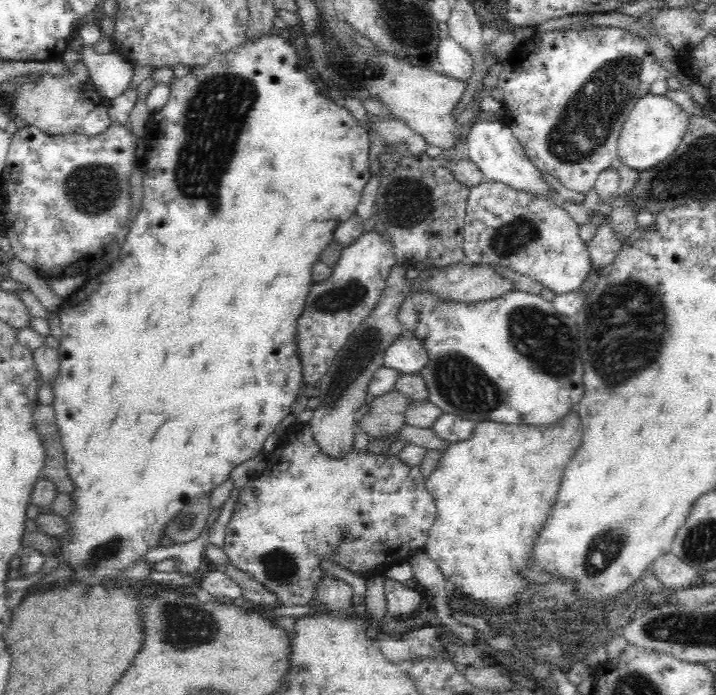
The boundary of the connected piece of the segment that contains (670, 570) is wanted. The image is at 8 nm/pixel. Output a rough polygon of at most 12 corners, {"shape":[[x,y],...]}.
{"shape":[[674,553],[650,566],[670,591],[688,588],[700,578]]}

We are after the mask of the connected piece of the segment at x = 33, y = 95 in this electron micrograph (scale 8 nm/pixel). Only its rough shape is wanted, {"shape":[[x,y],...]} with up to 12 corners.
{"shape":[[83,60],[21,80],[17,116],[52,136],[112,124]]}

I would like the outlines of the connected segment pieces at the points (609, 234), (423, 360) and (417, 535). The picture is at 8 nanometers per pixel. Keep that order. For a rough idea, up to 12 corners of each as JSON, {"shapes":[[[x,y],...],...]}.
{"shapes":[[[608,220],[588,243],[593,269],[610,265],[620,250]],[[400,335],[385,352],[383,366],[419,374],[427,366],[420,338]],[[296,426],[239,490],[228,564],[283,606],[422,552],[437,510],[399,454]]]}

